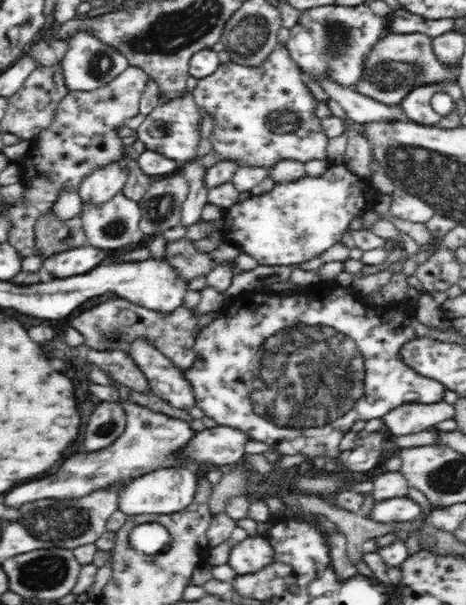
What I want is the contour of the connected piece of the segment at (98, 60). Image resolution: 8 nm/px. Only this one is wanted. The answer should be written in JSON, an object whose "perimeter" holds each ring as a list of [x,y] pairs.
{"perimeter":[[[76,33],[68,38],[68,51],[65,53],[60,65],[62,66],[63,83],[66,87],[74,89],[74,92],[101,89],[109,84],[116,75],[124,71],[130,65],[128,58],[122,55],[116,48],[102,42],[88,33]]]}

